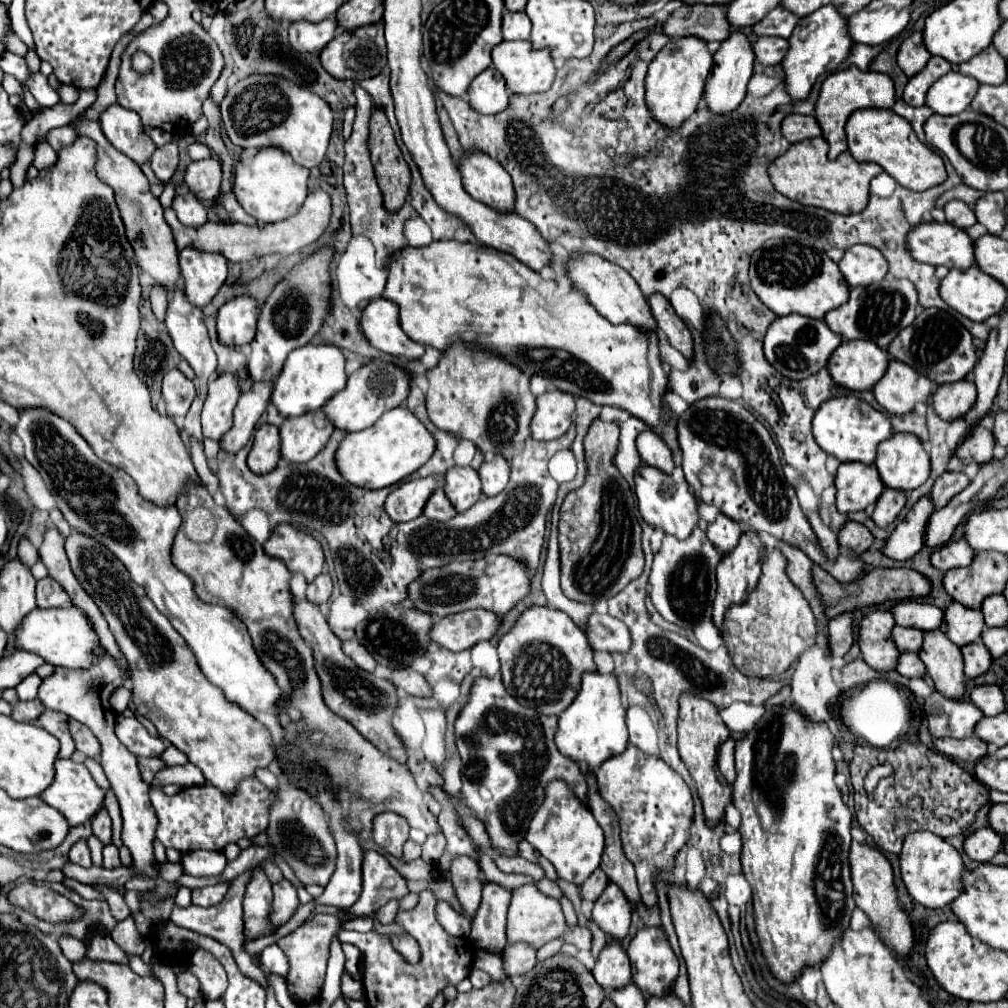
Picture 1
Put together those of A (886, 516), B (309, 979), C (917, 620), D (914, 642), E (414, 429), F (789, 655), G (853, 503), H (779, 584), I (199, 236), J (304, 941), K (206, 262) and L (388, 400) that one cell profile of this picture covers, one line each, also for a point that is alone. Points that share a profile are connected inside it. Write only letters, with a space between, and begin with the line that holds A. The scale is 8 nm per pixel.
A
B J
C
D
E
F H
G
I
K
L

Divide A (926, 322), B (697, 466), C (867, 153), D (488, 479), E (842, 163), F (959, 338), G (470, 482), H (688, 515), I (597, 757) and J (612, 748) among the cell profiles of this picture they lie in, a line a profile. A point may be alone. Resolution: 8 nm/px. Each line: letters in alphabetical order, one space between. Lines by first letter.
A F
B
C
D
E
G
H
I J

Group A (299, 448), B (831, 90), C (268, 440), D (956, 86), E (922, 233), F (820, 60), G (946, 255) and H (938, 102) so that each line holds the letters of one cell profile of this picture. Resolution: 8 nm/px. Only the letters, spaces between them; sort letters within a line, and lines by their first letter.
A
B
C
D H
E G
F

